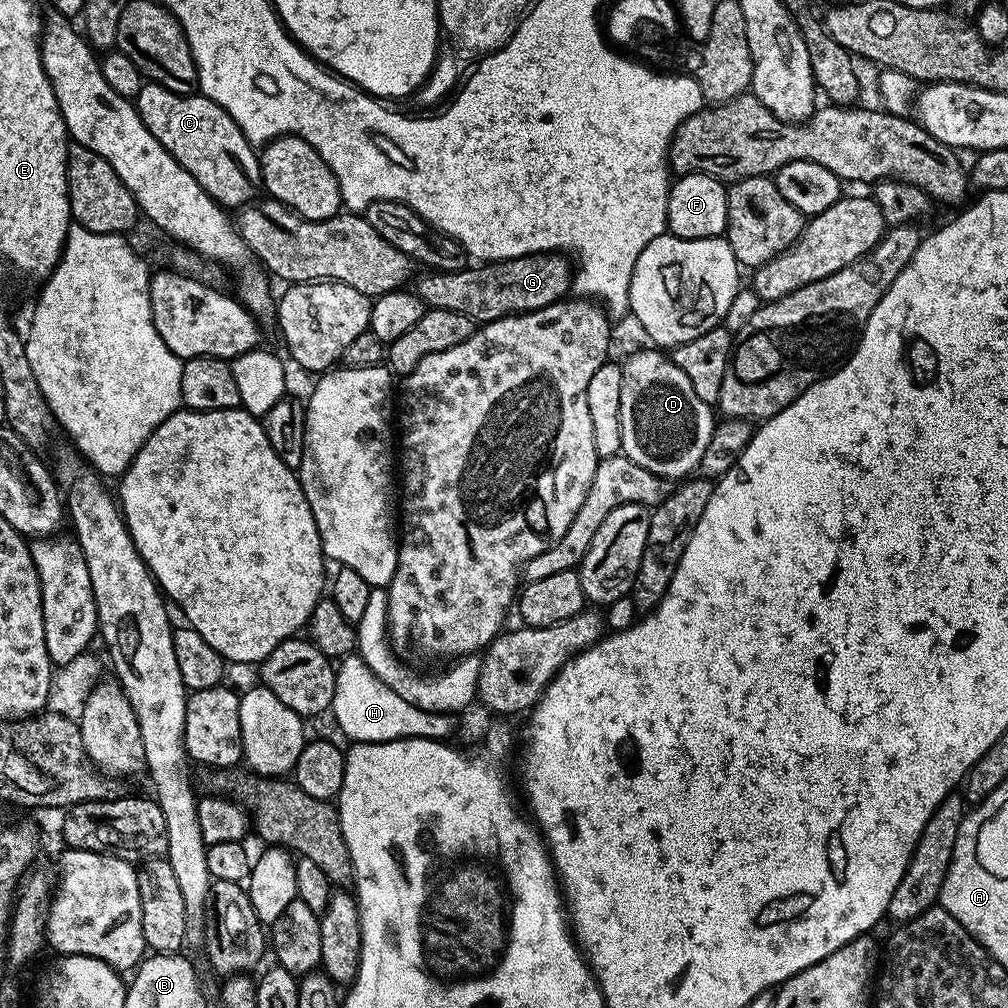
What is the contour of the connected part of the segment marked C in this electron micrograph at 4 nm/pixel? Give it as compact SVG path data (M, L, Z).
M151 82L141 83L134 103L142 122L146 122L146 130L162 142L162 146L185 170L194 174L194 182L198 182L198 186L202 186L202 190L206 190L217 204L228 210L239 210L261 195L257 149L248 141L246 134L242 134L238 122L222 110L222 106L199 94L179 96L166 90L166 86Z

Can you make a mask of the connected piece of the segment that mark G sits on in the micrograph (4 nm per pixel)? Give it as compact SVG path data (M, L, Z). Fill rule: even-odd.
M539 252L533 256L519 256L513 260L498 260L484 262L479 266L469 266L461 272L437 272L425 271L425 276L414 284L414 291L428 308L438 310L454 310L458 314L466 314L477 325L489 324L495 320L501 320L507 316L519 316L521 312L533 312L542 310L546 306L555 304L567 297L574 275L574 264L567 255L559 252Z

